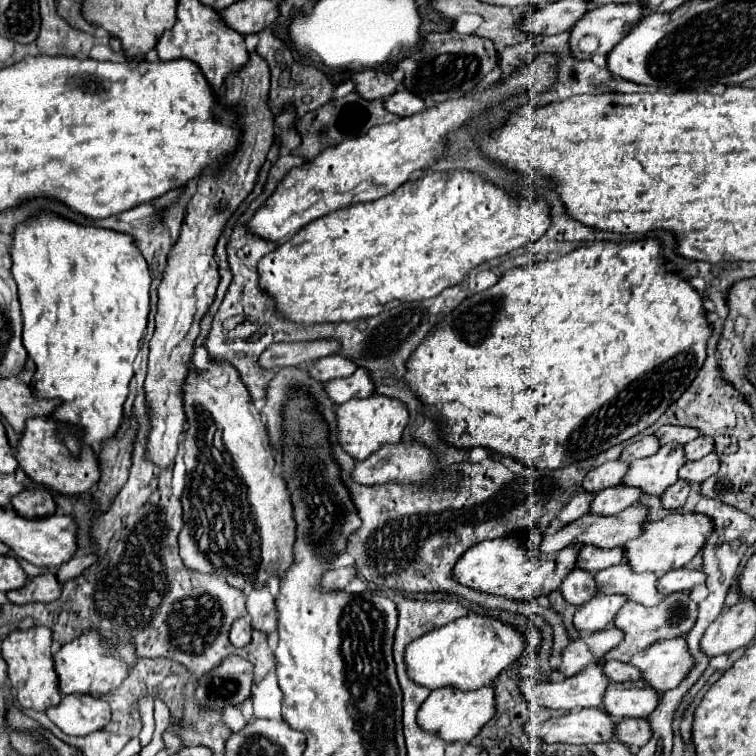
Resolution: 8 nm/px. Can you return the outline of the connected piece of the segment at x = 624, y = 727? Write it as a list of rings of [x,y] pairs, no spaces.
[[[627,718],[621,724],[617,724],[617,728],[615,728],[615,736],[633,750],[645,746],[649,742],[651,734],[653,732],[649,732],[647,718]]]

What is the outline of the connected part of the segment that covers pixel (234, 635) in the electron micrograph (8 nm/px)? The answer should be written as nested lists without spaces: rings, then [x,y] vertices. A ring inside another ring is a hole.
[[[239,618],[233,622],[231,626],[231,632],[229,632],[229,640],[233,642],[233,646],[237,648],[245,648],[245,644],[249,644],[251,640],[251,624],[249,624],[249,618]]]

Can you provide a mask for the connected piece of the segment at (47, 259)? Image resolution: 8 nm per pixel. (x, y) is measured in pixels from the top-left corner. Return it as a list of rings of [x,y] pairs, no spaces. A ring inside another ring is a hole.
[[[47,210],[15,226],[11,260],[23,314],[23,346],[37,366],[31,390],[37,398],[65,400],[53,416],[81,426],[81,440],[77,440],[77,434],[65,436],[65,444],[69,444],[69,450],[75,456],[79,452],[79,442],[99,450],[99,444],[117,432],[123,418],[123,404],[129,396],[133,360],[147,328],[151,286],[149,264],[141,256],[133,236],[105,228],[79,226]]]

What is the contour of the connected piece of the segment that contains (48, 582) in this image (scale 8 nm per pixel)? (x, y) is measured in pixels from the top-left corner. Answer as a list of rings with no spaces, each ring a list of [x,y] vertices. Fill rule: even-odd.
[[[47,572],[37,578],[37,600],[43,598],[43,602],[53,602],[61,596],[61,584],[53,572]]]

